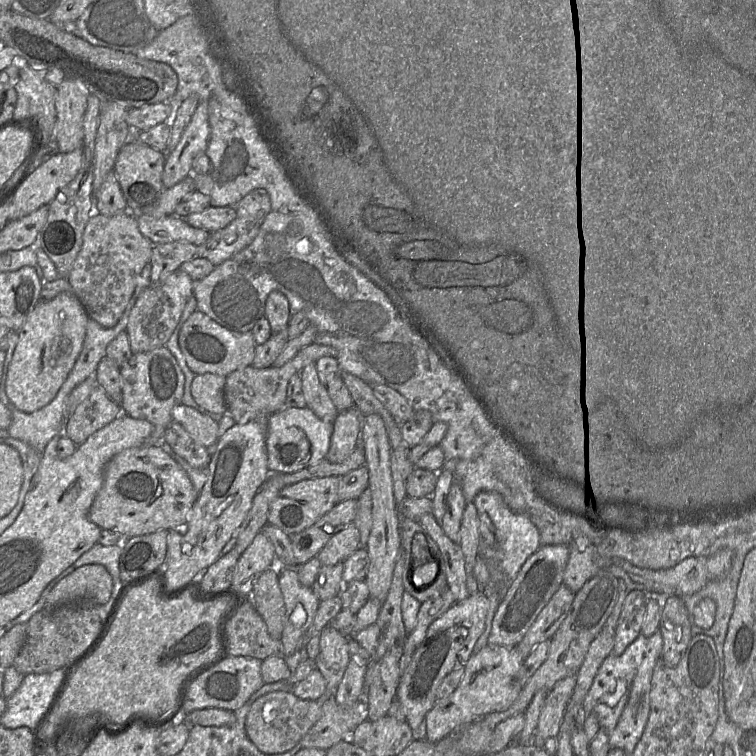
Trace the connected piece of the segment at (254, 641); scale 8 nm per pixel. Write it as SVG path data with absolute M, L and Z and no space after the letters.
M251 595L239 601L226 627L227 656L253 657L263 660L281 654L279 640L274 639L256 611Z

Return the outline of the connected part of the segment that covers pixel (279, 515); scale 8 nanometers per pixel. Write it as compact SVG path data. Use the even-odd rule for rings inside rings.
M341 477L307 479L283 487L270 504L268 524L280 528L288 535L297 534L309 528L338 503L337 492Z

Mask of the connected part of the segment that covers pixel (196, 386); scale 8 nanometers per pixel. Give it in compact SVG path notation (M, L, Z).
M214 373L196 374L191 384L191 394L199 406L222 415L226 412L225 381L225 376Z

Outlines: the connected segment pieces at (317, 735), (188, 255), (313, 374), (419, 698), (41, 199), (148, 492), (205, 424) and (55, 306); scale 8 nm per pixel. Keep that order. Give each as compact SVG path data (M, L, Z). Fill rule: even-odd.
M327 695L320 702L321 716L299 741L301 748L327 750L347 739L360 723L367 720L368 706L365 699L350 706L341 706L334 695Z
M184 241L154 244L151 253L151 283L161 284L182 263L193 259L197 246Z
M315 363L306 365L299 372L307 406L323 421L334 423L338 410L322 383Z
M483 590L456 601L429 626L426 636L412 660L401 674L396 699L401 703L408 725L416 731L426 714L435 706L436 691L443 679L454 669L464 666L482 635L490 601Z
M83 148L50 157L35 169L11 200L11 220L22 218L43 205L49 205L57 193L78 174L84 162Z
M149 444L125 449L106 465L103 485L88 512L88 518L101 529L111 530L122 538L170 530L187 522L198 492L182 467L167 454L161 444Z
M179 403L172 408L172 421L180 423L198 442L213 447L219 438L218 422L196 409Z
M61 293L48 301L39 300L18 330L18 342L6 377L6 396L18 410L32 413L55 398L81 352L88 318L74 293Z

